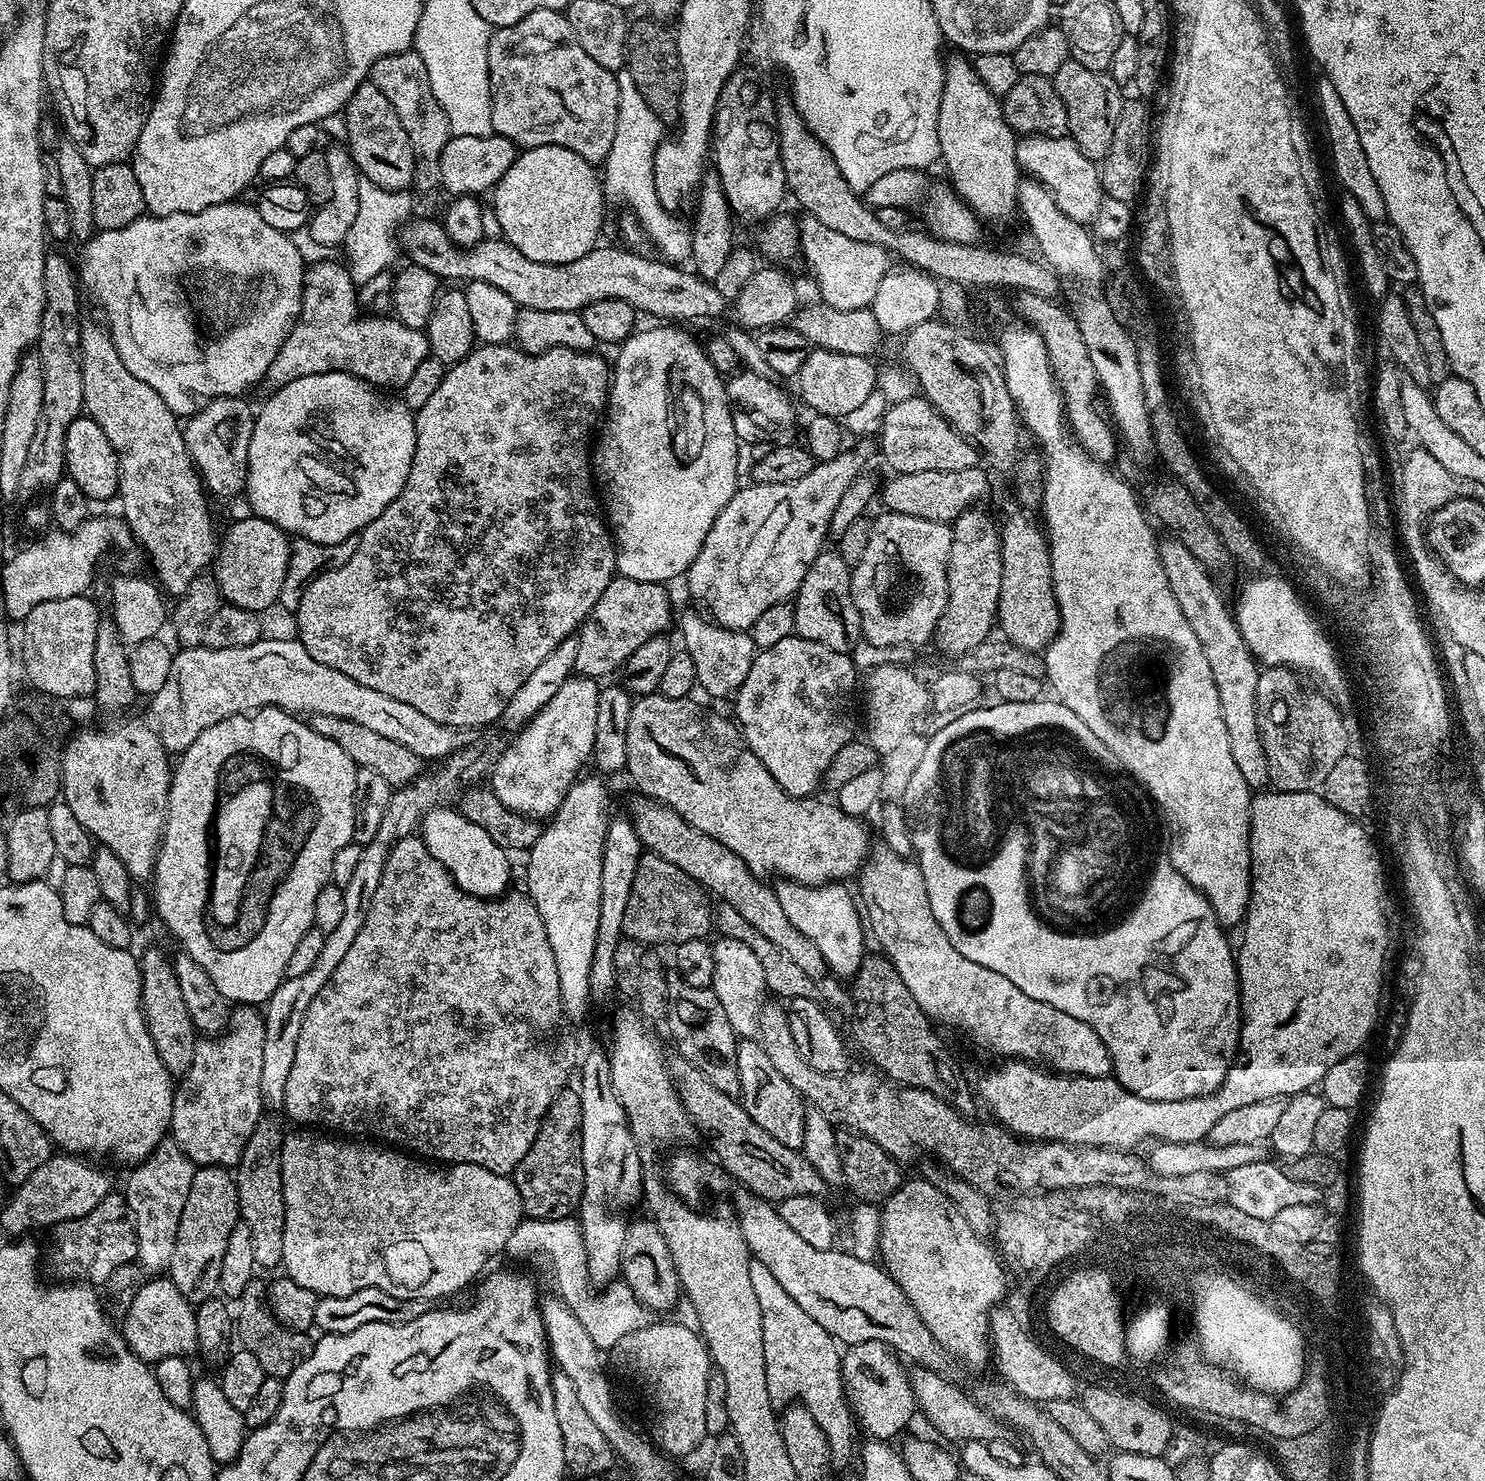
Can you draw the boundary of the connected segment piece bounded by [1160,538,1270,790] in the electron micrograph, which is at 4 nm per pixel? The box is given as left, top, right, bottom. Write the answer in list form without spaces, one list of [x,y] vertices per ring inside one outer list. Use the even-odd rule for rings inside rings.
[[[1168,538],[1160,544],[1160,561],[1162,570],[1166,570],[1166,582],[1170,582],[1170,591],[1178,601],[1178,606],[1190,622],[1190,630],[1198,634],[1198,642],[1202,642],[1202,654],[1206,654],[1206,662],[1210,662],[1210,671],[1214,674],[1214,686],[1218,686],[1218,698],[1222,702],[1222,722],[1226,722],[1226,734],[1230,734],[1230,754],[1238,765],[1242,778],[1246,778],[1248,787],[1253,790],[1264,790],[1270,784],[1270,769],[1266,758],[1266,746],[1258,730],[1258,710],[1256,695],[1258,694],[1258,678],[1261,669],[1258,661],[1248,651],[1242,638],[1240,628],[1224,606],[1224,600],[1211,580],[1208,569],[1204,568],[1198,558],[1192,556],[1190,550],[1180,540]]]

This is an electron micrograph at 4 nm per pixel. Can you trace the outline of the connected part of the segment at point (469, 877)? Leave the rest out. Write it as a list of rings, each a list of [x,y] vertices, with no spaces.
[[[445,806],[425,812],[423,820],[418,825],[426,850],[446,866],[446,870],[454,878],[461,890],[471,896],[479,896],[481,900],[499,898],[509,891],[508,879],[512,876],[512,868],[508,865],[509,853],[499,848],[472,820],[467,820],[455,807]]]

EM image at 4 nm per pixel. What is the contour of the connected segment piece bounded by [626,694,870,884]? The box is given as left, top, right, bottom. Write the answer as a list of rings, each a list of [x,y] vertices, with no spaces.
[[[659,694],[633,699],[630,726],[626,726],[626,762],[628,763],[626,772],[627,775],[632,775],[633,782],[640,787],[639,791],[668,805],[670,810],[674,810],[683,820],[690,822],[694,830],[702,830],[702,834],[710,834],[710,838],[722,842],[726,850],[734,850],[734,854],[738,854],[738,858],[746,862],[746,866],[755,876],[769,878],[768,876],[777,872],[777,877],[793,880],[795,884],[831,884],[851,881],[851,876],[853,879],[859,873],[864,866],[864,861],[870,855],[868,832],[864,829],[865,821],[855,816],[844,815],[840,805],[835,802],[827,804],[824,800],[816,800],[817,798],[801,798],[786,794],[786,790],[782,790],[782,786],[774,782],[774,774],[770,774],[770,770],[766,770],[766,766],[762,766],[762,762],[758,762],[758,758],[748,749],[739,727],[729,717],[728,721],[726,717],[719,716],[716,712],[707,712],[702,705],[695,704],[694,701],[695,699],[692,698],[666,698]]]

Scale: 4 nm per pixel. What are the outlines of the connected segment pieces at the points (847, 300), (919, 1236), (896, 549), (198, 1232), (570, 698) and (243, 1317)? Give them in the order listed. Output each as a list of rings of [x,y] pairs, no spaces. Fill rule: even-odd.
[[[807,214],[801,217],[798,220],[799,255],[808,259],[808,268],[820,291],[819,299],[836,310],[856,311],[869,307],[878,290],[878,282],[882,282],[882,278],[886,278],[893,267],[894,260],[890,253],[882,246],[874,246],[870,242],[854,242],[854,238],[846,238],[846,234],[837,234],[835,230],[822,226],[818,218]]]
[[[921,1178],[921,1180],[905,1179],[897,1190],[888,1200],[883,1201],[880,1208],[880,1230],[879,1230],[879,1249],[878,1256],[882,1261],[882,1267],[885,1272],[894,1278],[894,1282],[898,1282],[898,1286],[902,1290],[902,1294],[906,1294],[906,1298],[910,1302],[910,1306],[914,1306],[914,1310],[918,1310],[918,1318],[922,1318],[922,1322],[926,1322],[926,1330],[930,1330],[930,1334],[934,1334],[934,1338],[940,1343],[949,1357],[953,1361],[961,1360],[968,1368],[984,1368],[990,1364],[990,1337],[988,1335],[988,1318],[992,1314],[993,1308],[1001,1303],[1000,1300],[1004,1296],[1004,1291],[1008,1288],[1008,1280],[1005,1265],[1002,1263],[1001,1257],[994,1251],[993,1245],[989,1243],[985,1237],[974,1234],[974,1230],[970,1230],[970,1225],[966,1222],[966,1218],[962,1218],[962,1214],[958,1214],[958,1206],[954,1206],[954,1202],[950,1202],[950,1198],[946,1198],[946,1194],[942,1194],[942,1190],[938,1190],[932,1185],[931,1180]]]
[[[881,511],[880,517],[872,520],[870,530],[870,542],[866,545],[862,558],[852,568],[852,597],[854,606],[858,606],[858,618],[860,619],[860,635],[865,641],[876,647],[906,647],[908,645],[918,646],[933,639],[936,635],[936,624],[942,618],[948,601],[948,559],[950,558],[950,542],[952,541],[952,529],[942,522],[930,522],[926,518],[914,518],[910,514],[901,512]]]
[[[213,1164],[197,1167],[190,1182],[190,1194],[186,1194],[182,1222],[178,1222],[174,1258],[170,1258],[167,1270],[172,1284],[178,1286],[178,1294],[182,1294],[189,1304],[197,1306],[217,1295],[226,1242],[230,1242],[230,1230],[234,1230],[240,1220],[240,1199],[235,1175],[229,1169]]]
[[[574,674],[558,689],[558,694],[542,706],[542,710],[527,724],[515,733],[511,741],[505,743],[504,750],[496,760],[490,773],[490,787],[494,795],[511,812],[533,818],[551,818],[556,814],[556,808],[566,798],[570,786],[576,779],[580,767],[589,763],[594,746],[594,725],[598,722],[598,698],[601,685],[593,677]]]
[[[254,1278],[250,1286],[240,1295],[238,1307],[234,1312],[234,1336],[239,1347],[245,1348],[254,1358],[258,1358],[265,1376],[276,1380],[287,1380],[290,1373],[312,1352],[313,1337],[308,1332],[296,1332],[272,1317],[265,1300],[266,1284],[260,1278]]]

